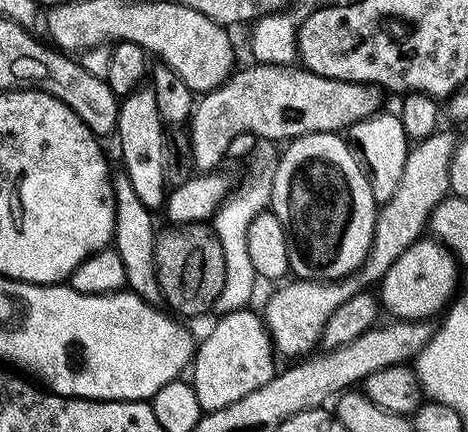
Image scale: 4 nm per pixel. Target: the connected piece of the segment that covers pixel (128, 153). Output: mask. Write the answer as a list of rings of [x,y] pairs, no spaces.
[[[151,89],[134,91],[120,102],[117,140],[119,151],[123,154],[121,167],[129,181],[133,181],[133,190],[137,197],[141,197],[141,205],[152,209],[162,208],[169,192],[166,177],[169,143],[163,140],[163,130],[165,124],[158,113],[157,101]]]

